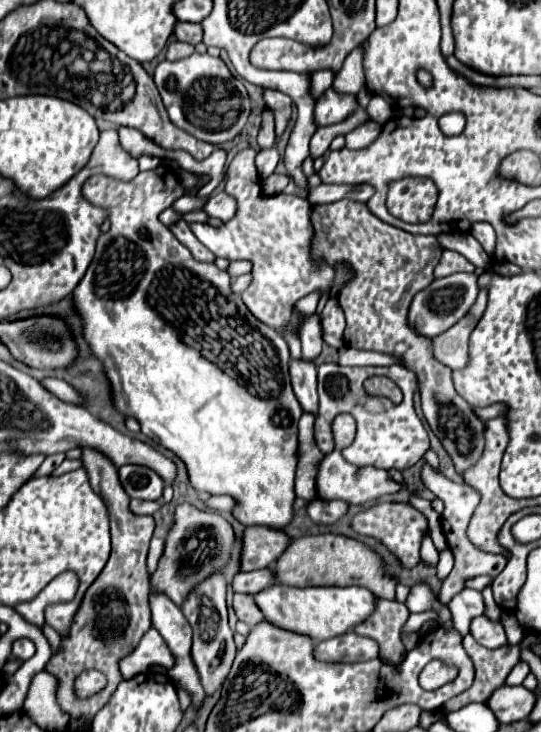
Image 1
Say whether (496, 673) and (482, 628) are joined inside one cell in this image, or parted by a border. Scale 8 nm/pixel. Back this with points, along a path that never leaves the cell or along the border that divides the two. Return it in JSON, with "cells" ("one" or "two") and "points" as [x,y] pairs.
{"cells":"two","points":[[470,633],[471,635],[473,635],[473,638],[481,645],[481,647],[485,647],[488,649],[499,649],[509,645]]}

